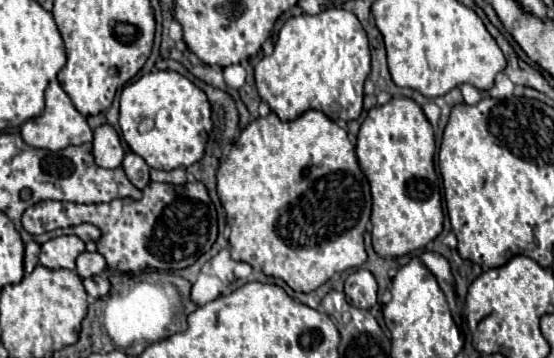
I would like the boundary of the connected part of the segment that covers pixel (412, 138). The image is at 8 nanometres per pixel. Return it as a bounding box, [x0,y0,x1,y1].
[355,98,443,258]

